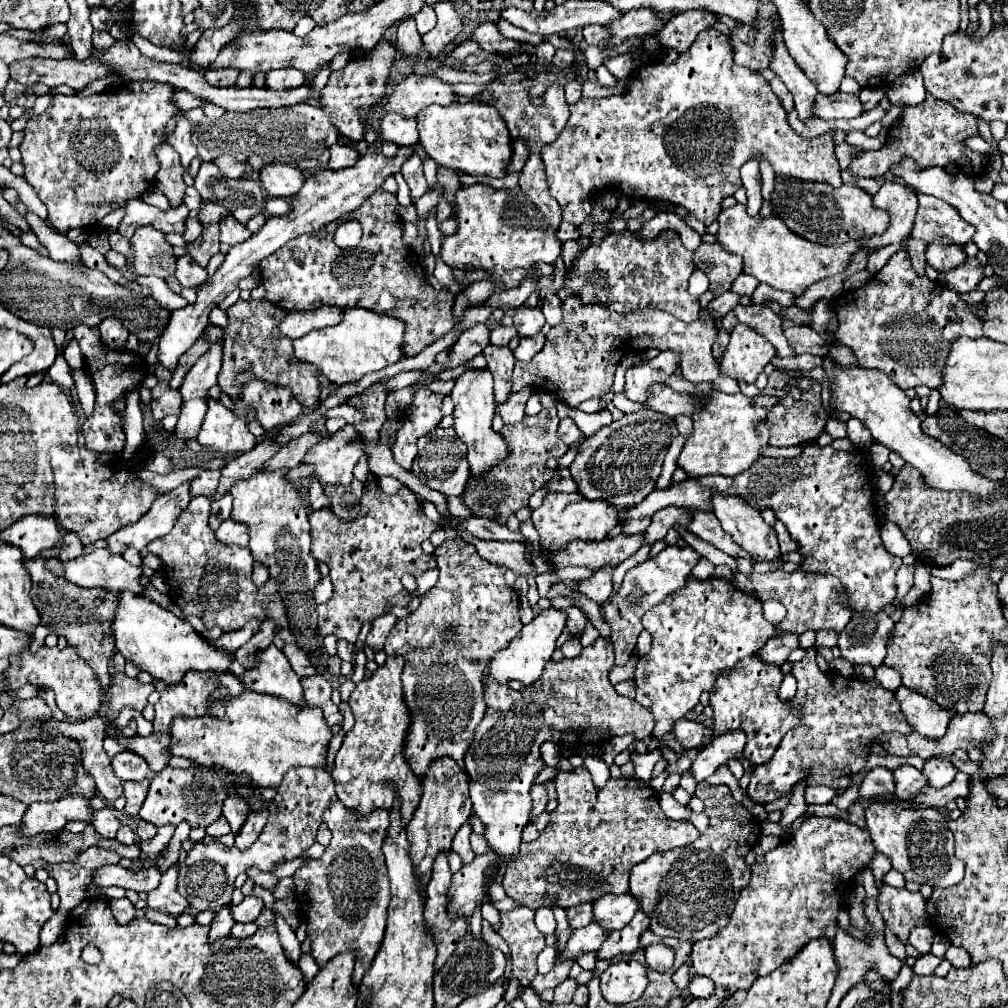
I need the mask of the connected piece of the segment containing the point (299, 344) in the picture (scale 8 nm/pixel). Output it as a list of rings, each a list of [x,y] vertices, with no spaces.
[[[346,307],[344,319],[338,325],[310,331],[304,337],[296,339],[292,345],[296,349],[296,359],[316,365],[332,383],[342,385],[342,383],[358,381],[366,373],[380,371],[386,365],[392,365],[398,359],[402,359],[402,349],[400,349],[402,339],[404,339],[402,321],[358,307]]]

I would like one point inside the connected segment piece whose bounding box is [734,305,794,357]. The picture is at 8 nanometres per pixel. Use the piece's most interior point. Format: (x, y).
(763, 320)

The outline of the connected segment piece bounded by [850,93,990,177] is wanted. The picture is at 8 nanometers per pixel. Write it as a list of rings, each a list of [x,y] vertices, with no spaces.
[[[928,93],[920,105],[904,107],[898,123],[888,129],[888,137],[886,137],[886,143],[882,149],[862,153],[860,157],[856,157],[852,161],[850,169],[858,177],[884,177],[904,157],[910,157],[910,159],[914,159],[914,163],[920,171],[930,169],[930,167],[948,167],[952,163],[968,177],[980,177],[982,173],[986,173],[986,167],[990,165],[990,155],[976,153],[964,145],[964,141],[968,137],[976,137],[976,135],[980,135],[978,117],[962,115],[950,103],[936,99],[934,95]]]

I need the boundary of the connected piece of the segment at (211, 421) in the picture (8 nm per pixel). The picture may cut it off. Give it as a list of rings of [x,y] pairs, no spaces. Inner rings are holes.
[[[212,398],[208,400],[206,419],[196,441],[216,453],[248,453],[258,443],[258,439],[248,431],[244,419],[234,417],[230,409]]]

